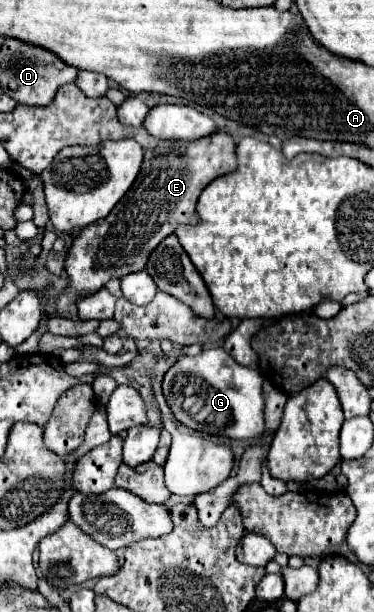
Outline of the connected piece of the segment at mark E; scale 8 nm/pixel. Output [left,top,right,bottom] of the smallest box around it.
[56,129,236,315]

